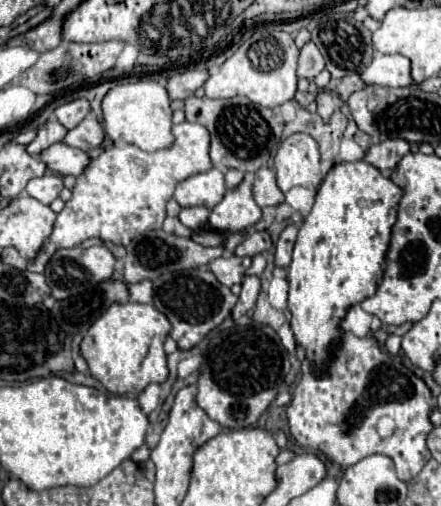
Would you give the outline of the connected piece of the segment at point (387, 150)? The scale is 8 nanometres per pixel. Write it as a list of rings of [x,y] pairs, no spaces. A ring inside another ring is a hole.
[[[389,139],[383,141],[379,145],[373,145],[367,153],[365,153],[365,161],[373,167],[377,167],[385,177],[391,175],[391,169],[399,163],[399,159],[403,155],[409,153],[409,143],[401,141],[401,139]]]

